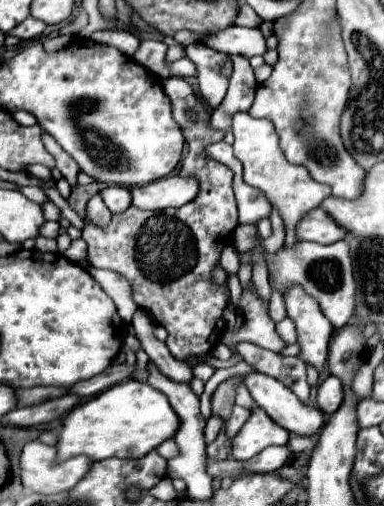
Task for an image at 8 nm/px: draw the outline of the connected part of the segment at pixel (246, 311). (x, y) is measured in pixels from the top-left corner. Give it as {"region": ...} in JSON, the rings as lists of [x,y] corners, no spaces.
{"region":[[[250,285],[248,289],[242,289],[242,297],[236,309],[238,309],[238,327],[234,331],[224,333],[222,337],[224,345],[250,341],[258,347],[264,347],[276,353],[286,349],[282,337],[274,329],[274,321],[268,313],[268,301],[258,297],[258,291],[254,285]]]}

